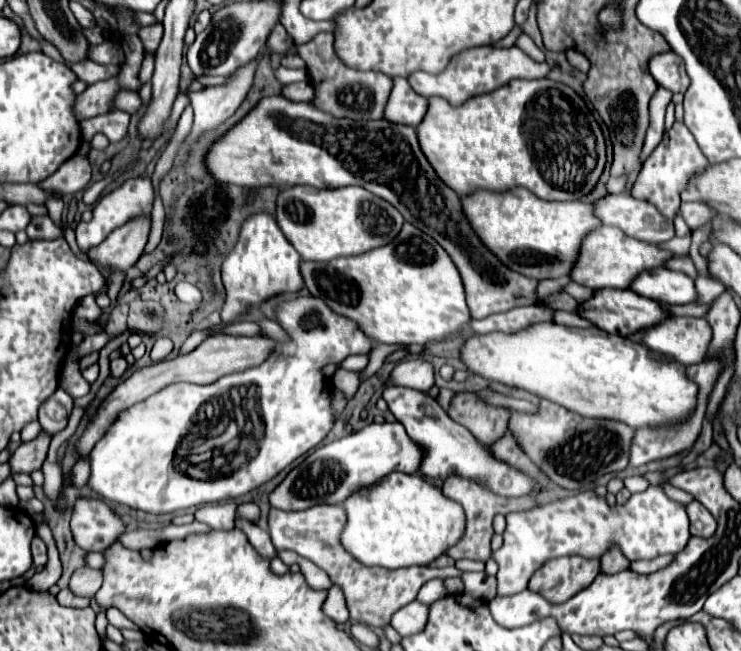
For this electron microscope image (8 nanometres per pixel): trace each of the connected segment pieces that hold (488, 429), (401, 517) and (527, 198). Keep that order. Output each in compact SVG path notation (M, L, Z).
M463 392L455 394L451 400L451 406L447 414L465 426L481 444L493 446L497 440L501 440L507 432L507 416L509 410L505 408L493 408L481 402L475 394Z
M397 470L381 478L377 484L353 492L341 506L347 512L347 524L341 532L341 546L361 564L383 566L389 570L429 564L447 548L451 548L451 544L455 544L455 540L463 534L465 524L463 508L453 500L447 500L437 486L429 484L419 474L403 474Z
M515 188L515 192L507 192L507 196L499 196L495 192L475 192L475 196L463 198L463 208L467 212L467 218L471 220L471 226L475 232L479 232L479 238L487 242L491 252L503 260L511 270L535 278L561 278L569 276L579 260L579 250L587 234L591 234L595 228L601 226L601 220L595 216L595 206L587 202L543 202L533 192L527 192L525 188Z

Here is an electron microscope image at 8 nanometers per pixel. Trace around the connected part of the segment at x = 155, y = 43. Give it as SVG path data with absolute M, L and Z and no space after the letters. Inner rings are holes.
M153 24L153 26L147 26L147 28L141 28L139 30L139 38L145 46L147 52L157 52L159 44L161 44L161 36L163 36L163 26L161 24Z

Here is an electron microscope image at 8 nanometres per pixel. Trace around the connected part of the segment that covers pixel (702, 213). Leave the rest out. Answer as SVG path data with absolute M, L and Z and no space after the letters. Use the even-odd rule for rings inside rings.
M687 202L687 204L681 204L681 212L683 212L683 218L687 222L687 226L691 230L695 230L697 226L709 222L711 218L711 210L705 202Z

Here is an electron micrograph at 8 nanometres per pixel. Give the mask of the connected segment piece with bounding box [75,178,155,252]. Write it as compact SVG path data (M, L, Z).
M131 178L131 180L127 180L123 186L119 186L117 190L113 190L109 194L105 194L93 206L91 222L79 222L77 224L77 228L75 228L77 246L85 252L99 246L107 238L107 234L111 234L115 228L123 226L127 220L131 220L131 216L150 213L153 207L153 198L155 198L155 194L153 194L153 184L151 184L149 178Z

